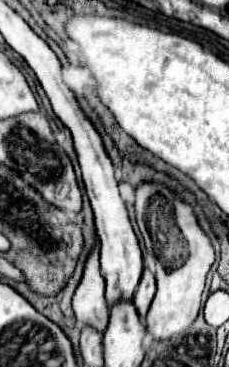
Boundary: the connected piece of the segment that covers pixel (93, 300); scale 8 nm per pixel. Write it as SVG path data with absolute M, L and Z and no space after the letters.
M96 240L92 252L88 254L82 280L74 292L72 308L78 320L78 328L82 326L96 326L96 330L106 330L110 308L104 296L104 276L100 272L100 242Z

